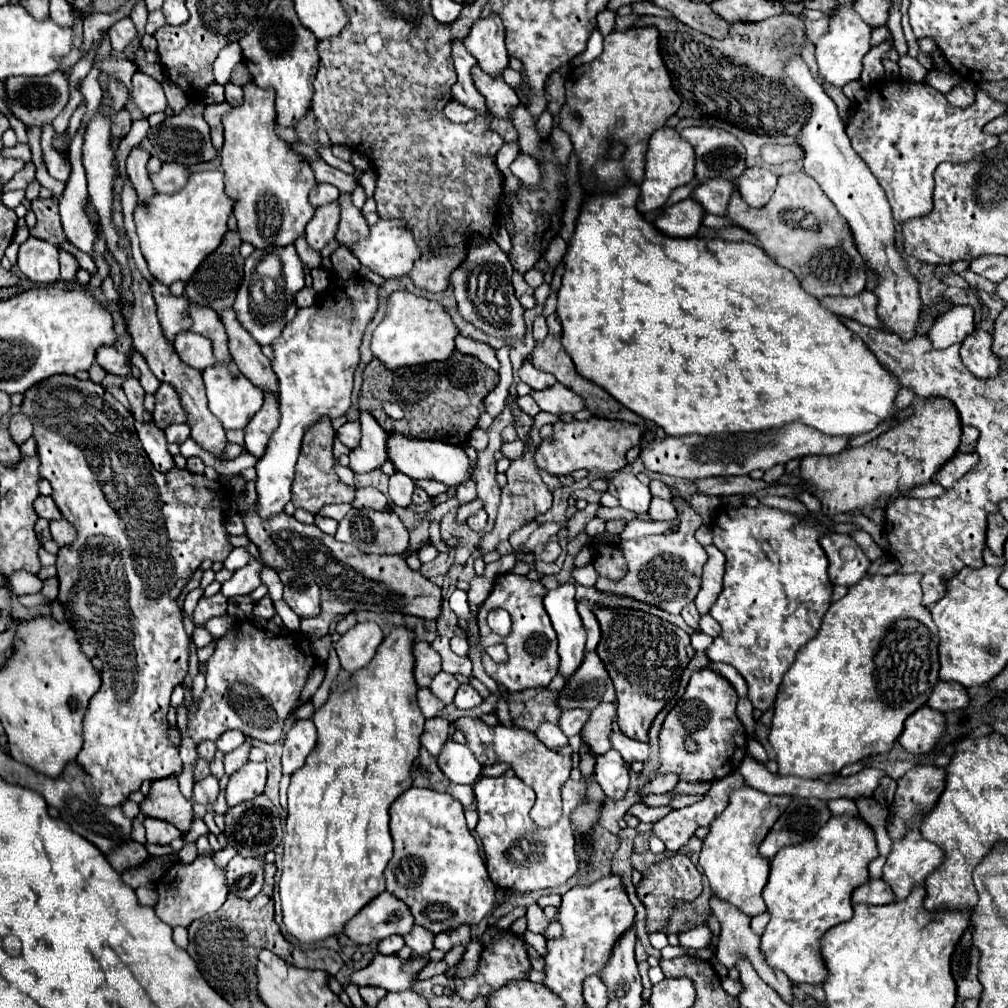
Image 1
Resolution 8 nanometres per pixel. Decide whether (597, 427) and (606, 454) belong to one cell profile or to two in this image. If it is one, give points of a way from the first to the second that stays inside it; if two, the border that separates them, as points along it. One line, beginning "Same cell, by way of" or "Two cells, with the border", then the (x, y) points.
Same cell, by way of (597, 441)

